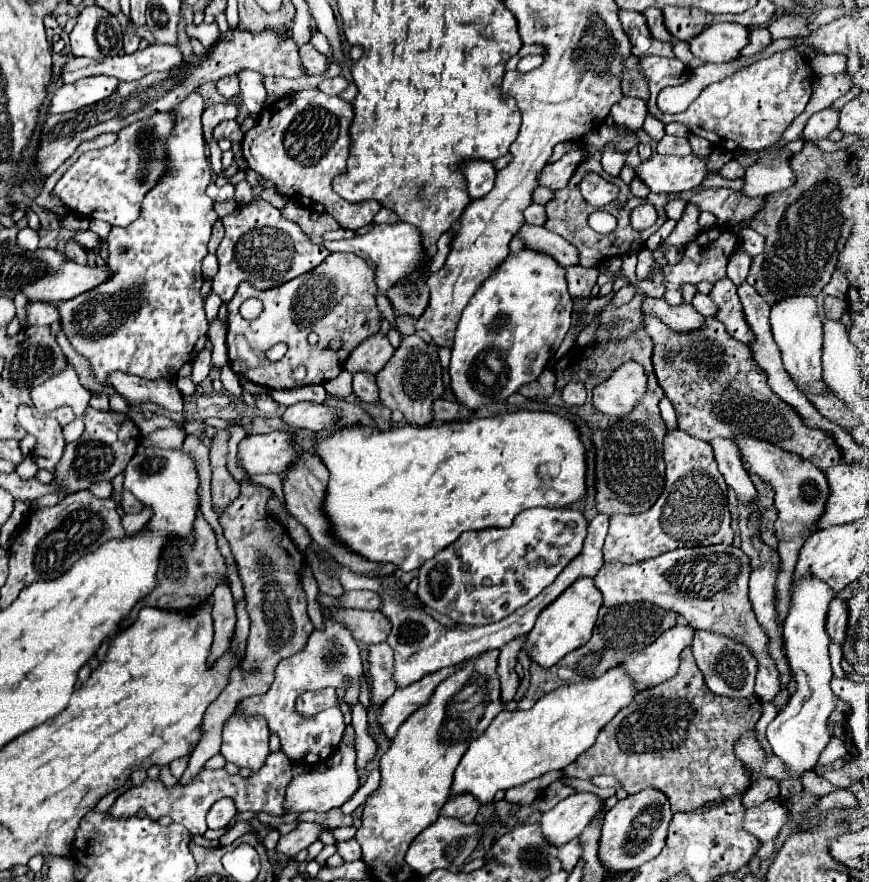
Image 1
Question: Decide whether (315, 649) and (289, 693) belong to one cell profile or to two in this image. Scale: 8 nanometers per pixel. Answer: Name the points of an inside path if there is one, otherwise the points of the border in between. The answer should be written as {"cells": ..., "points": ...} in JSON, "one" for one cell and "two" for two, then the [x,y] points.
{"cells":"one","points":[[288,692]]}

